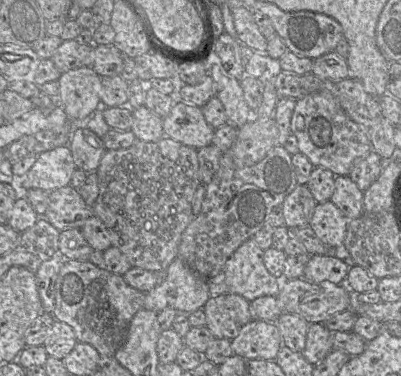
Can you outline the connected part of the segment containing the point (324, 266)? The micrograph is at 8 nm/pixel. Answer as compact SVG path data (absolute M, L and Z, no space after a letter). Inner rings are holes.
M333 254L310 255L302 278L309 282L341 284L347 278L350 267Z

